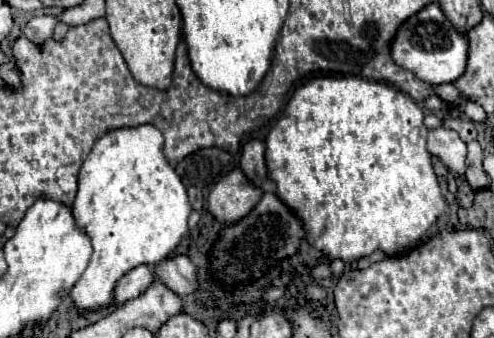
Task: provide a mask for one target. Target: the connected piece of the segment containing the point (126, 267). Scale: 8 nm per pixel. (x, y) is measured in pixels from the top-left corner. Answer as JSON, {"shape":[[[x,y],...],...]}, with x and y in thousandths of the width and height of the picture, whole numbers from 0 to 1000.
{"shape":[[[308,370],[235,382],[198,411],[166,482],[166,500],[158,512],[158,571],[146,601],[146,636],[154,672],[182,701],[190,749],[170,814],[142,861],[146,902],[162,920],[162,932],[231,902],[231,849],[247,814],[287,778],[316,784],[320,772],[332,772],[381,689],[381,636],[389,612],[377,583],[377,553],[328,453],[328,429],[332,405]]]}

